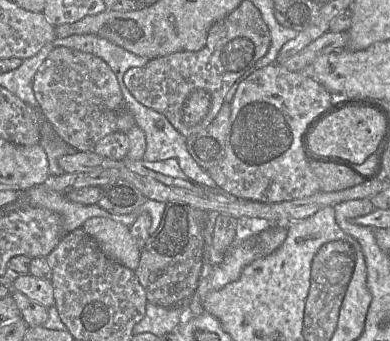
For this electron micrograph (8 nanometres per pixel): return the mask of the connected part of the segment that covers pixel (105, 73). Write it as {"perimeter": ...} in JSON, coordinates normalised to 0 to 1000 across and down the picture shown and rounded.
{"perimeter":[[[141,138],[92,208],[85,264],[138,381],[203,446],[241,446],[254,411],[300,384],[300,334],[318,317],[318,287],[295,214],[241,158]]]}

